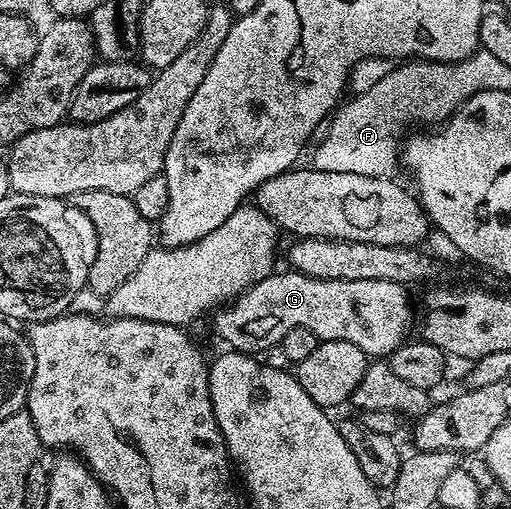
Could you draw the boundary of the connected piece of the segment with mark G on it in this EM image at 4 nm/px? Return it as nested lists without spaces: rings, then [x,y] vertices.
[[[273,272],[215,311],[216,334],[225,347],[256,356],[278,346],[290,328],[310,328],[323,341],[350,341],[367,356],[380,360],[411,335],[409,287],[390,280],[328,281],[287,273]]]

